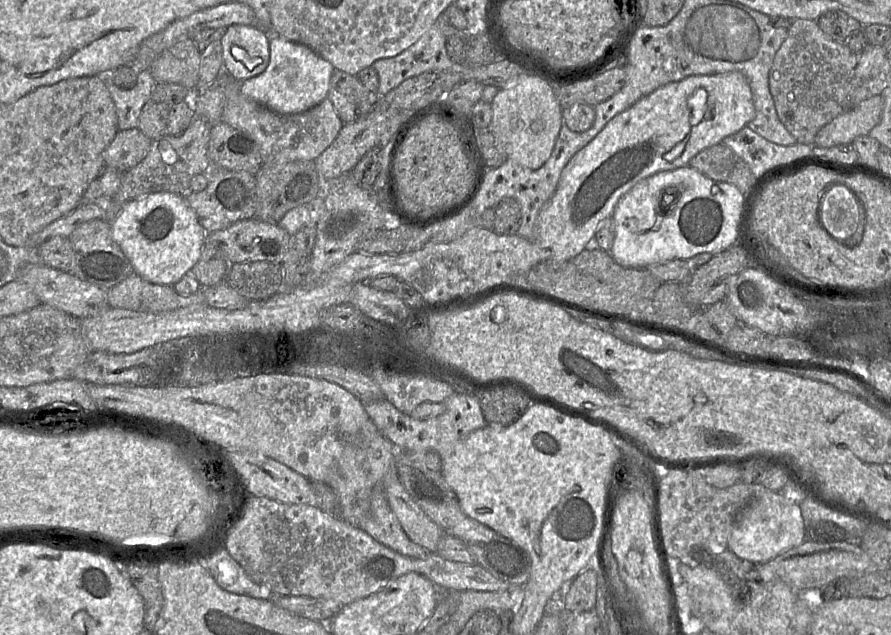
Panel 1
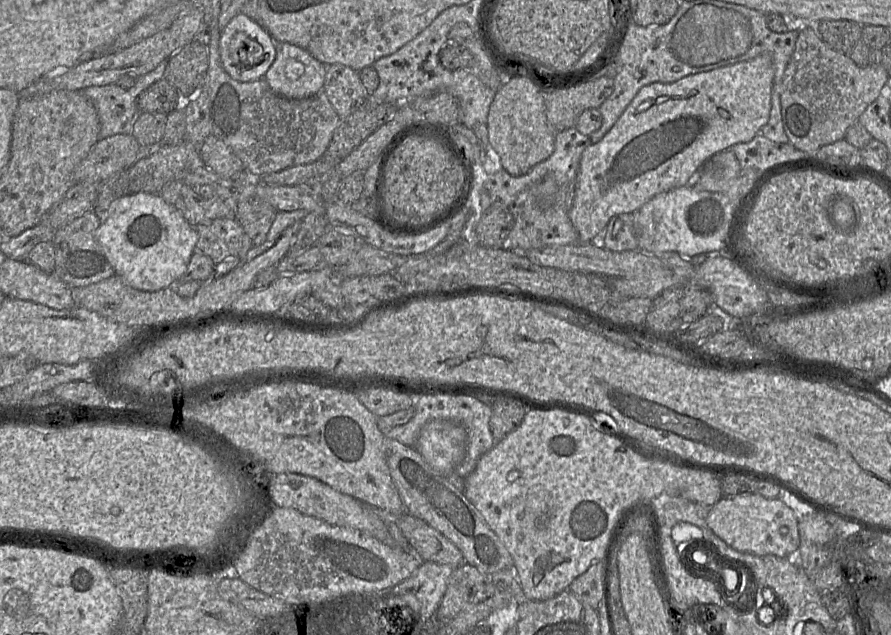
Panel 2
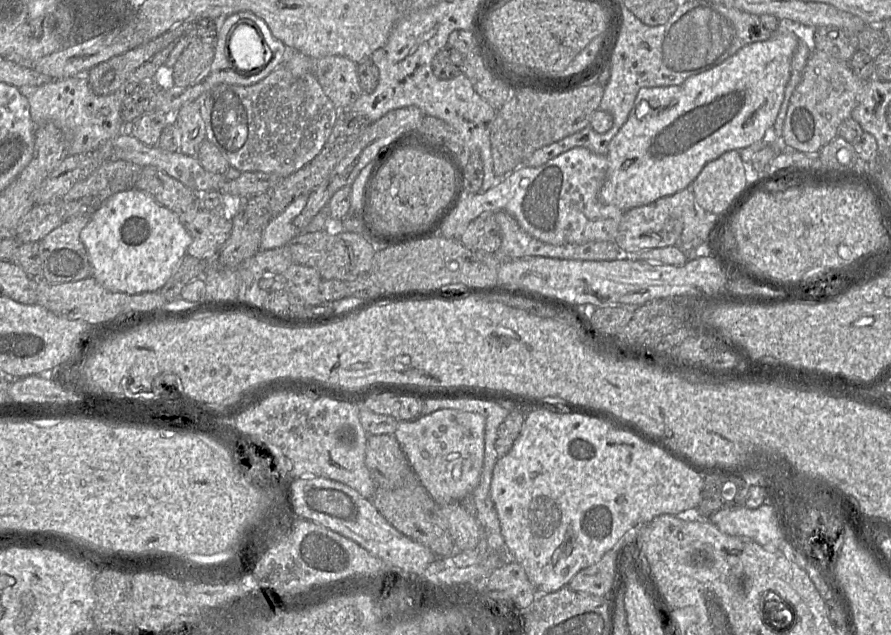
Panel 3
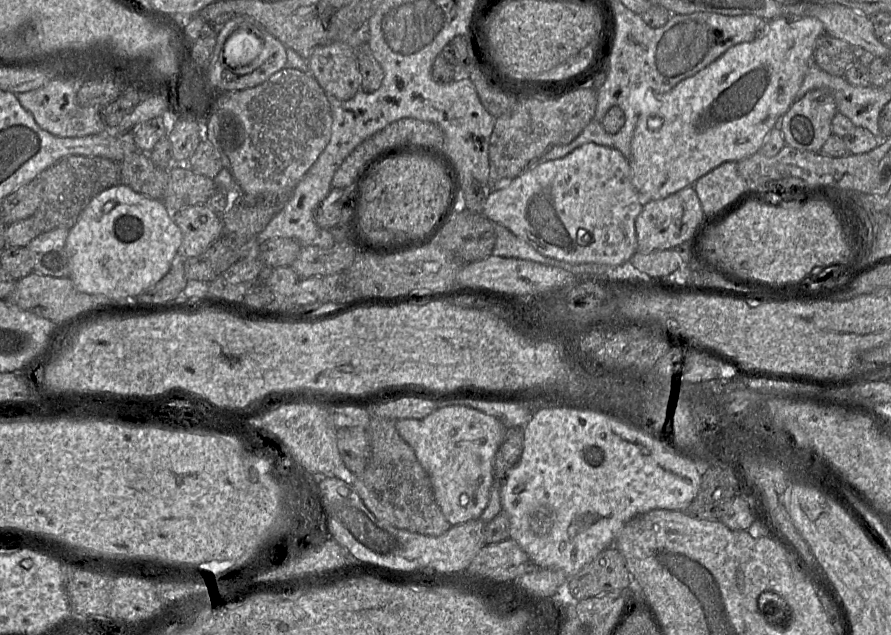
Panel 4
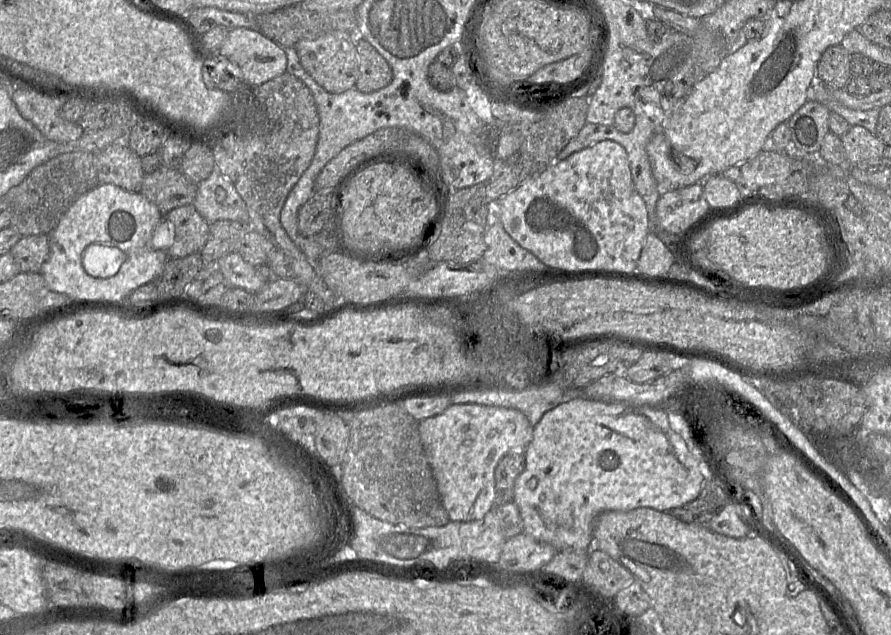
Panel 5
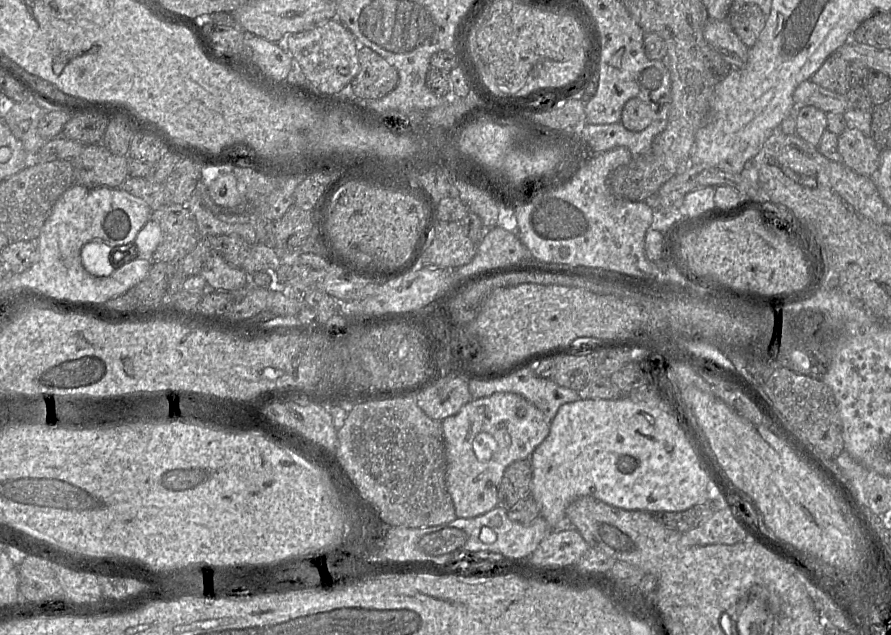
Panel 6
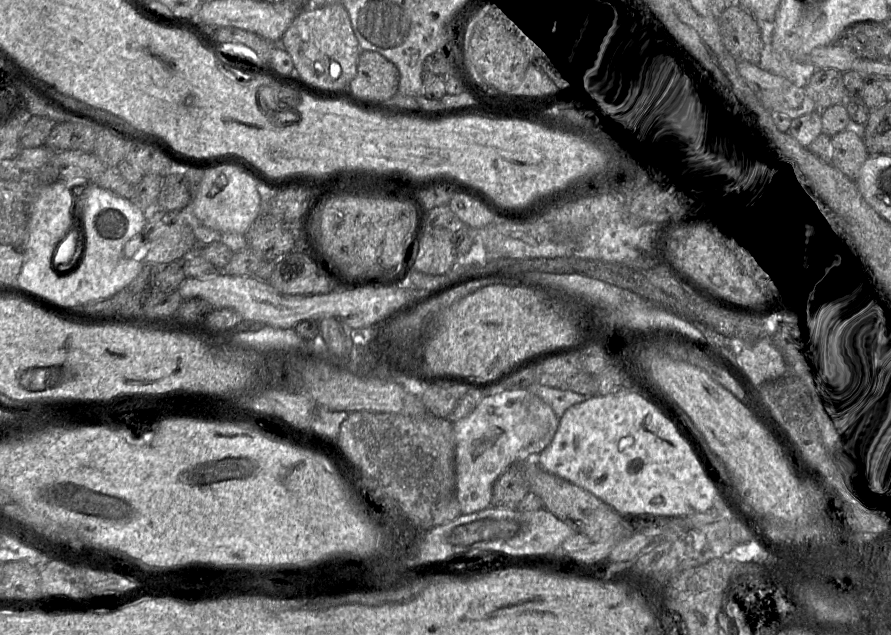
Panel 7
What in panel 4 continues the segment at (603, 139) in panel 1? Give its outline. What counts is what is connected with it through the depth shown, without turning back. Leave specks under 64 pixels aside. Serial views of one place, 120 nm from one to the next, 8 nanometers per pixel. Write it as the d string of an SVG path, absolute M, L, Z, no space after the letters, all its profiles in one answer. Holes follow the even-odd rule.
M781 15L770 21L769 31L754 41L737 44L728 49L720 58L699 71L692 77L679 82L672 90L663 96L660 107L652 113L643 113L639 116L631 141L630 166L632 168L632 183L645 203L668 197L685 187L693 186L695 182L724 162L739 162L760 151L768 133L775 127L780 116L783 116L795 101L806 72L814 61L814 50L817 39L825 33L823 23L811 16Z

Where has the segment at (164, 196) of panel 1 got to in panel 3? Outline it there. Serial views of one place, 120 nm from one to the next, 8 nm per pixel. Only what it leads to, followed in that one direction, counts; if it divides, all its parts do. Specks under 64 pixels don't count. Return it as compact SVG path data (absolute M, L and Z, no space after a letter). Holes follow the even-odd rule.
M135 187L113 194L105 200L81 230L80 240L92 267L91 277L109 291L126 294L158 291L175 272L192 243L190 233L174 212L159 204L150 194Z

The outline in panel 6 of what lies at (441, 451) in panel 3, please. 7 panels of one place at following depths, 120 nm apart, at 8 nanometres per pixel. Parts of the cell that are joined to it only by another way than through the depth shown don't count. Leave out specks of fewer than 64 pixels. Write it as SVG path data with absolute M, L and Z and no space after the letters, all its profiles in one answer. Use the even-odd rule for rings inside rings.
M495 393L488 397L472 399L465 404L457 414L441 421L446 461L446 488L452 499L458 518L473 518L482 515L498 506L498 488L505 469L515 461L528 458L549 434L550 424L543 413L528 400L514 393Z

